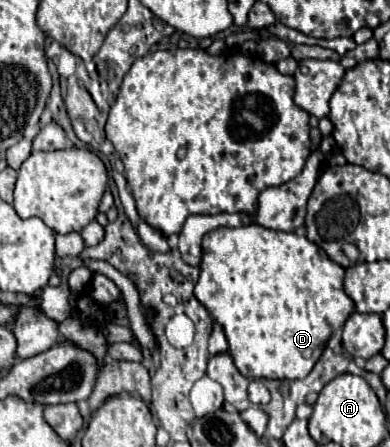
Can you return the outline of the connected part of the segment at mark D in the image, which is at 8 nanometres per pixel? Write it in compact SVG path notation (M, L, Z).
M255 223L237 229L219 227L203 237L203 263L195 297L225 329L229 353L245 377L305 379L321 357L329 337L355 311L355 303L343 291L343 277L345 269L327 259L325 251L307 237L265 229Z

